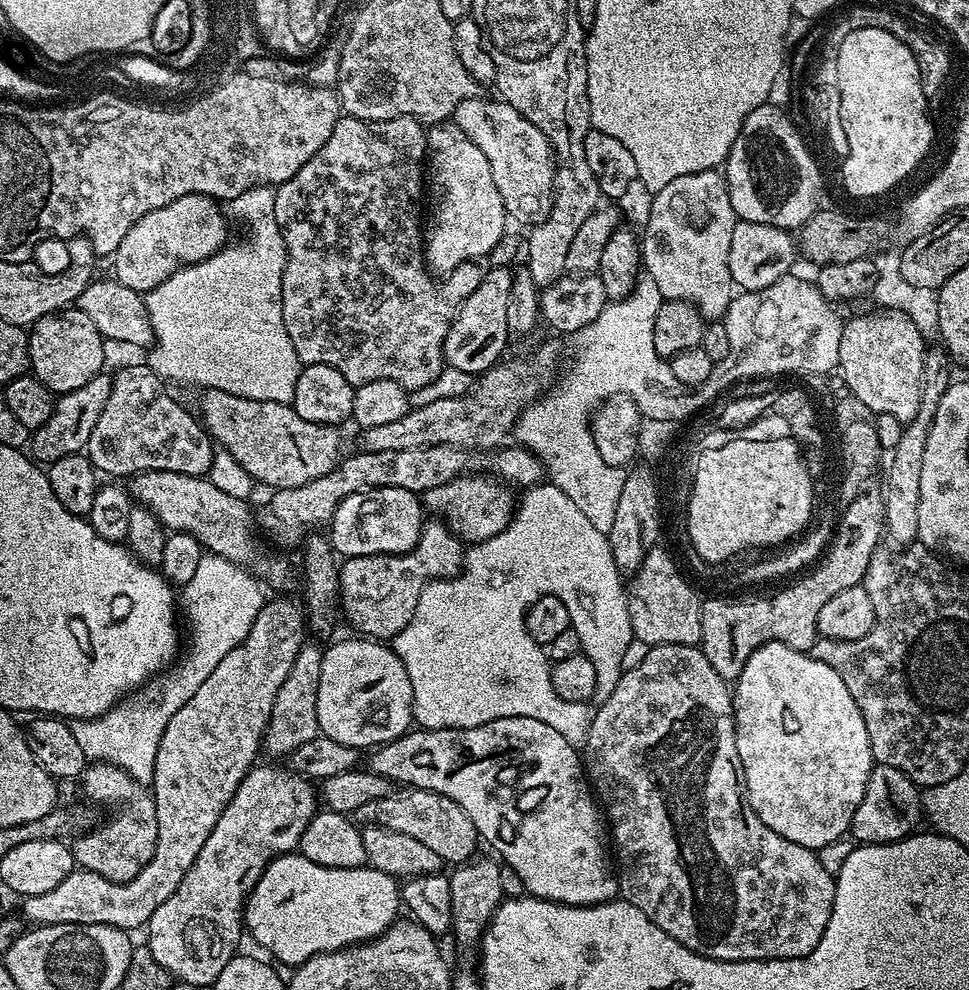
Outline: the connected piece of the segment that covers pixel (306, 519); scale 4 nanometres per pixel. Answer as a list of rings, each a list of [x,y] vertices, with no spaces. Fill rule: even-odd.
[[[417,446],[415,450],[374,450],[366,452],[357,450],[353,456],[345,455],[337,468],[322,478],[316,478],[314,482],[306,482],[306,486],[297,488],[282,488],[271,493],[268,505],[259,509],[258,524],[270,535],[276,536],[276,540],[286,547],[292,548],[301,543],[313,530],[319,529],[319,524],[327,525],[343,500],[350,494],[368,492],[371,488],[397,488],[398,490],[410,490],[417,494],[423,494],[426,490],[434,490],[434,486],[442,486],[454,478],[465,475],[468,468],[469,453],[463,448],[454,446]]]

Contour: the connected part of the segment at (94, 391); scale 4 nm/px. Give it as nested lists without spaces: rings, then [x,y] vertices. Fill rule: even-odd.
[[[101,374],[90,378],[86,386],[78,386],[78,390],[57,395],[55,397],[50,418],[41,428],[35,429],[30,436],[30,456],[33,461],[47,466],[58,462],[58,458],[66,458],[75,452],[83,453],[90,442],[90,434],[94,434],[94,426],[110,399],[112,376]]]

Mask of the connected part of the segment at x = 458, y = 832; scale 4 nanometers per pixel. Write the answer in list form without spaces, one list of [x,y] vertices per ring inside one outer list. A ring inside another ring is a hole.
[[[421,788],[408,790],[405,793],[405,796],[393,794],[379,801],[379,823],[398,834],[410,834],[410,838],[424,843],[429,850],[434,850],[440,861],[448,866],[467,864],[477,855],[476,827],[474,822],[470,822],[470,814],[466,814],[466,810],[458,806],[458,802]]]

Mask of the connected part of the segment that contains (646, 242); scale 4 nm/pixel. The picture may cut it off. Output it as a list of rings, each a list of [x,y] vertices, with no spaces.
[[[717,170],[695,172],[674,178],[669,185],[653,193],[652,205],[648,208],[648,221],[642,231],[642,264],[646,274],[654,278],[665,300],[687,300],[699,310],[705,321],[716,322],[728,311],[734,295],[730,274],[731,235],[738,217],[730,206],[728,186]]]

